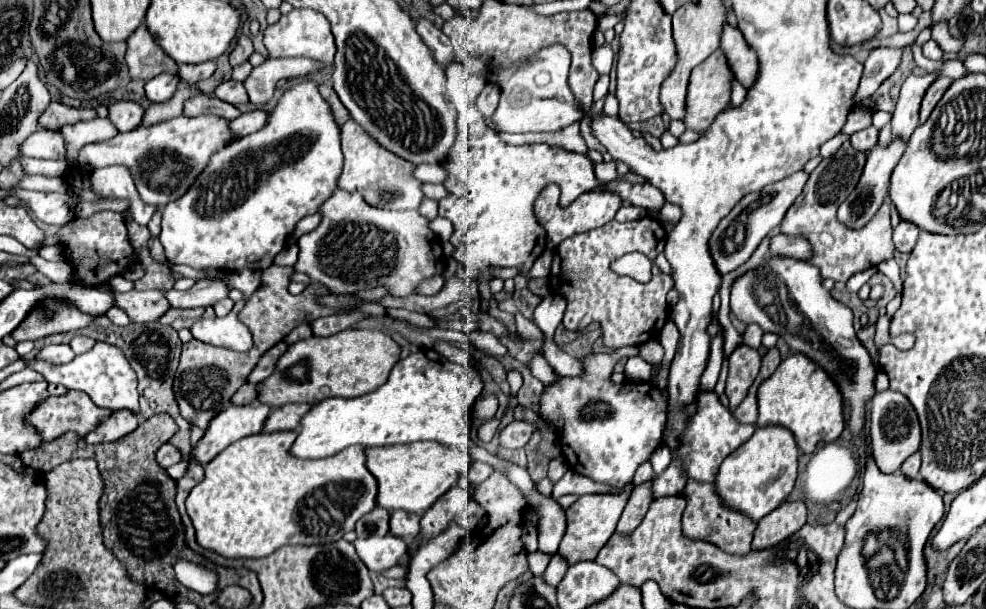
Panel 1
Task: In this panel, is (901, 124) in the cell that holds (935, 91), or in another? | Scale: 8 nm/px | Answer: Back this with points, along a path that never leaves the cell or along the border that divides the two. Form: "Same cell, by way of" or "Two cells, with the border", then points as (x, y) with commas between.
Two cells, with the border (920, 124), (919, 112), (923, 96), (925, 95), (927, 88), (929, 88), (929, 86), (938, 78), (938, 76)

